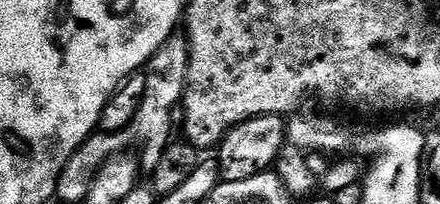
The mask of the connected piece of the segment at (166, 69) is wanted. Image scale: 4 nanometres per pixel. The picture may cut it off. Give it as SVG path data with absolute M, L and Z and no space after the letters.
M176 32L169 37L162 48L157 51L147 65L145 76L145 93L141 96L141 105L137 108L137 117L125 128L129 140L145 140L145 149L139 155L139 164L146 173L152 174L159 166L165 149L171 143L169 135L173 132L173 107L182 103L185 94L185 79L189 65L188 37Z

